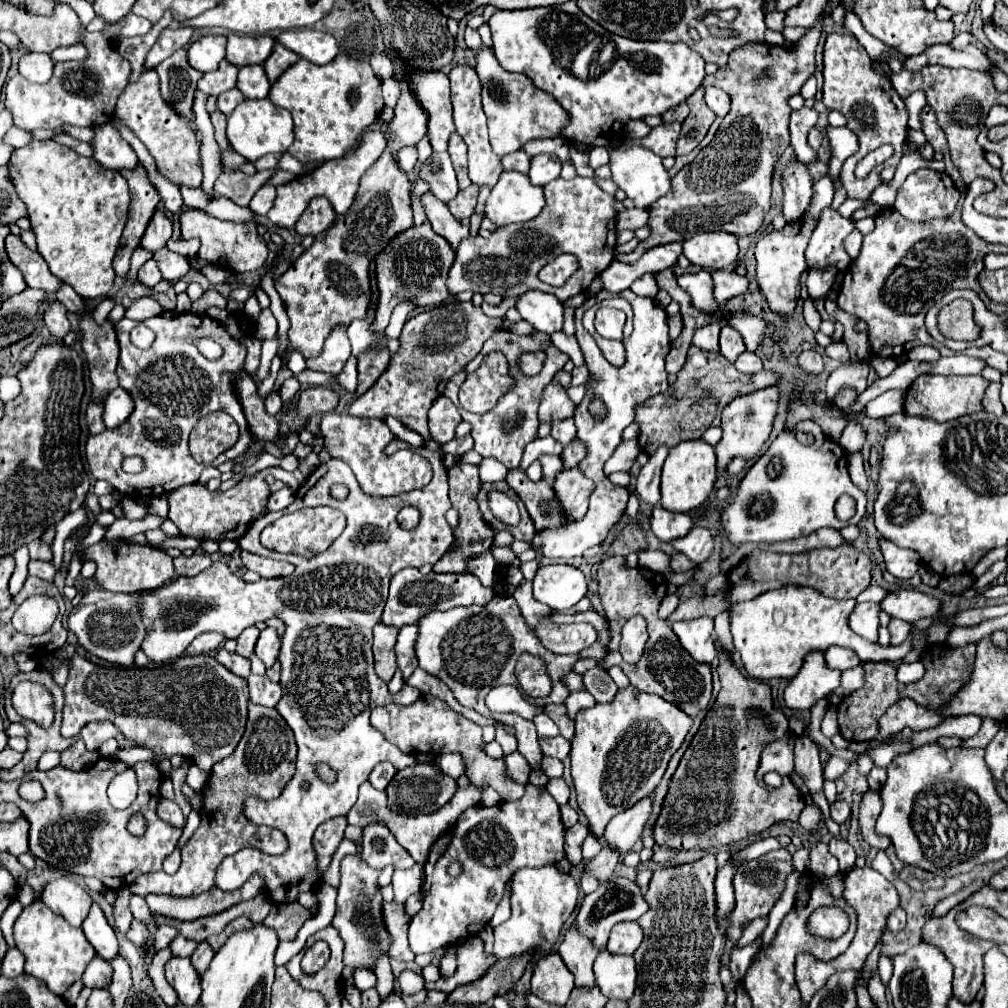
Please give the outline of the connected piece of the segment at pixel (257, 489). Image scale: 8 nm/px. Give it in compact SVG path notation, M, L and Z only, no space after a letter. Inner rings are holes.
M263 475L243 479L225 493L213 493L213 491L207 491L201 483L191 483L169 493L169 519L179 527L179 531L185 537L195 537L199 541L203 539L217 541L221 537L231 537L233 533L235 535L239 533L241 537L249 529L249 525L255 521L255 517L265 513L269 495L271 491Z

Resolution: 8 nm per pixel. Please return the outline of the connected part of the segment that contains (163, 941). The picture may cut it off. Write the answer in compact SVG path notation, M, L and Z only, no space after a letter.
M161 925L161 927L157 927L157 931L153 936L155 950L159 951L163 949L163 947L167 947L169 941L171 941L175 935L177 935L177 929L173 929L173 927L169 927L169 925Z

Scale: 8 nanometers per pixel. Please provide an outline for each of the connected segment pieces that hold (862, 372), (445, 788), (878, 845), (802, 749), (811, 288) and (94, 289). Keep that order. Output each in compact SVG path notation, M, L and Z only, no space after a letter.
M871 359L863 361L863 363L845 363L841 367L837 367L829 379L827 379L827 397L833 399L833 395L841 389L841 387L853 387L859 393L867 389L867 373L871 369Z
M423 763L423 765L417 765L417 767L405 767L405 769L397 771L397 775L387 785L385 793L387 793L387 799L389 799L389 809L393 813L427 815L427 813L441 809L445 803L449 803L455 789L457 789L457 783L455 783L453 777L443 775L441 769L437 769L431 763Z
M867 791L863 793L863 801L861 801L861 811L859 811L859 831L863 835L863 841L875 849L885 851L891 841L889 837L881 837L875 833L875 821L881 813L881 797L877 791Z
M805 735L795 738L794 772L800 773L807 781L810 793L818 792L823 788L822 768L817 745Z
M829 267L825 271L823 269L821 271L811 271L811 275L807 277L809 297L811 299L823 299L823 297L827 297L827 293L833 287L835 275L837 275L837 269L835 267Z
M51 139L31 141L15 149L7 167L9 181L27 205L39 253L51 273L69 283L81 297L107 297L115 281L111 261L117 253L129 209L125 177Z

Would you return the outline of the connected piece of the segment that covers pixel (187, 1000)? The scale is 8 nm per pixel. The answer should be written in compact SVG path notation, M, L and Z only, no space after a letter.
M171 957L165 965L165 977L169 985L177 991L179 1001L183 1005L187 1007L197 1005L201 987L199 987L199 975L191 965L189 957Z

